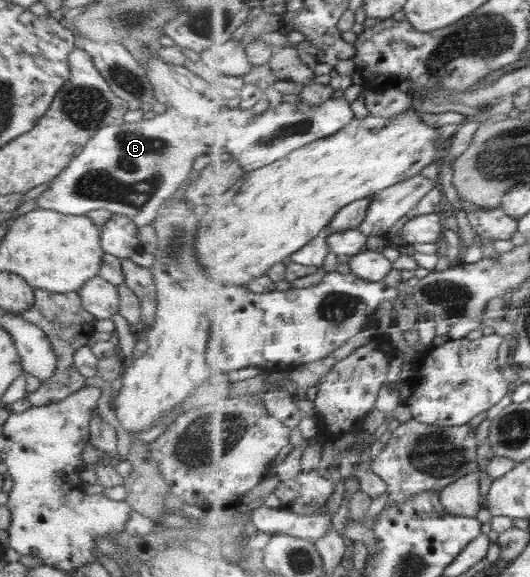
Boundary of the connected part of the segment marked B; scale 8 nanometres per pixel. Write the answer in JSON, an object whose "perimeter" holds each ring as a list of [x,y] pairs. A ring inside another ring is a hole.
{"perimeter":[[[158,56],[150,57],[142,67],[146,71],[147,79],[153,86],[156,100],[167,106],[166,111],[162,114],[156,113],[154,118],[142,119],[138,122],[132,123],[124,121],[119,125],[108,125],[100,128],[100,130],[96,132],[96,135],[90,138],[86,146],[83,147],[80,155],[74,157],[74,161],[70,162],[70,164],[66,166],[66,169],[62,170],[62,172],[58,174],[58,177],[50,184],[50,188],[42,192],[40,196],[36,198],[37,209],[49,209],[56,211],[59,214],[70,215],[86,215],[91,211],[103,209],[109,211],[113,215],[123,215],[130,218],[130,221],[132,221],[132,223],[134,223],[137,227],[144,226],[146,224],[151,224],[154,220],[156,220],[156,218],[158,218],[159,210],[162,204],[168,202],[168,199],[172,197],[172,194],[180,190],[180,188],[184,187],[189,182],[189,180],[196,174],[196,170],[200,166],[201,162],[205,159],[210,157],[233,157],[241,163],[241,166],[244,168],[246,173],[250,173],[252,170],[256,171],[265,168],[266,166],[270,166],[274,164],[274,162],[278,162],[279,160],[282,160],[282,158],[290,156],[294,150],[300,150],[304,148],[304,146],[308,146],[308,144],[312,144],[312,142],[320,140],[320,138],[326,138],[326,136],[337,134],[347,124],[350,124],[350,122],[356,118],[356,114],[354,114],[354,110],[352,110],[352,103],[346,98],[346,96],[343,95],[343,93],[332,97],[330,100],[324,101],[324,104],[321,104],[320,106],[308,104],[304,100],[295,103],[282,102],[281,105],[278,105],[277,107],[269,107],[269,109],[261,115],[255,115],[251,112],[251,109],[248,106],[248,100],[238,103],[229,103],[226,101],[225,96],[228,90],[224,88],[224,86],[222,86],[222,88],[210,86],[209,74],[206,74],[195,64],[177,65],[165,63]]]}

